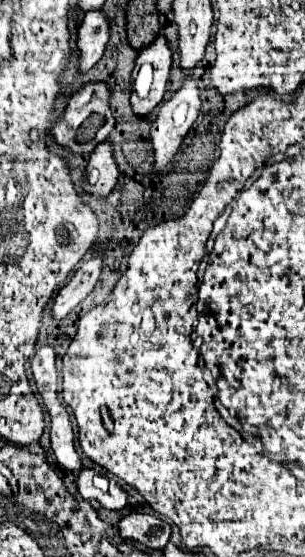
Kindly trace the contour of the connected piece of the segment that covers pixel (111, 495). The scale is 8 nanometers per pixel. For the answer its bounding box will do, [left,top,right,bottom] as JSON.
[76,469,128,511]

